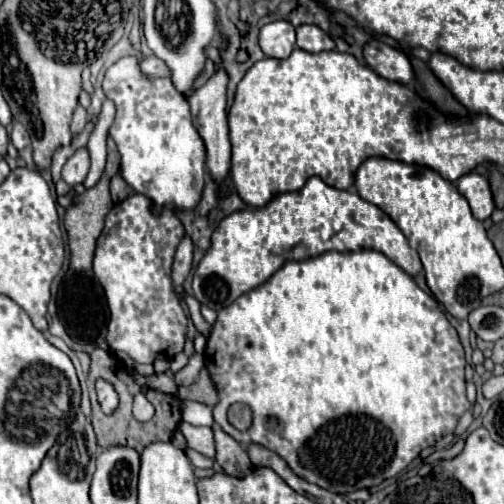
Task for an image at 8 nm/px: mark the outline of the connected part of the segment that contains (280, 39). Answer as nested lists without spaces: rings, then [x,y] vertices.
[[[275,20],[263,26],[259,46],[269,58],[287,58],[295,46],[295,26],[287,20]]]

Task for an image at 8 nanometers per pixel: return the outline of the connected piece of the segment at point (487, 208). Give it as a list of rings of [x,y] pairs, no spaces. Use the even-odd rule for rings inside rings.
[[[467,174],[459,178],[457,190],[467,198],[471,212],[477,220],[485,220],[493,214],[495,204],[493,204],[493,194],[491,194],[491,184],[489,178],[483,174]]]

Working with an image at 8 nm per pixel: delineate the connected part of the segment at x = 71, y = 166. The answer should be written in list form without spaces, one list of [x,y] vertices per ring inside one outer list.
[[[83,148],[83,150],[77,150],[69,160],[67,164],[63,166],[63,180],[69,184],[69,186],[75,186],[75,184],[81,184],[85,180],[89,172],[89,152]]]

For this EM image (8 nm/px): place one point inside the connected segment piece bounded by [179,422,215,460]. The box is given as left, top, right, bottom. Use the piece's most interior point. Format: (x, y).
(201, 439)

